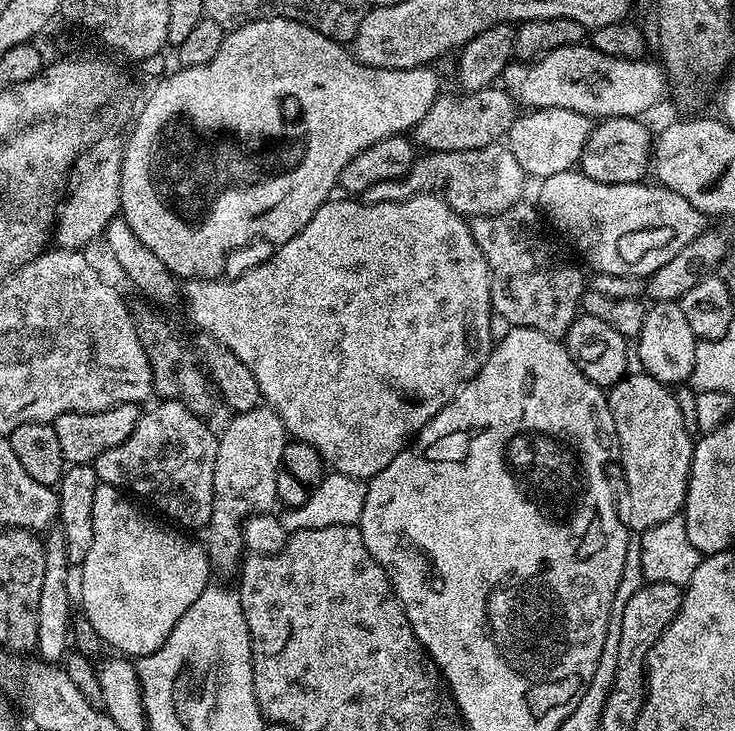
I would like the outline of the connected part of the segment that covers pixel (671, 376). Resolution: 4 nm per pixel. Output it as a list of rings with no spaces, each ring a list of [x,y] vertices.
[[[657,300],[644,313],[642,330],[634,340],[634,355],[640,360],[640,368],[648,376],[669,386],[680,386],[691,381],[696,357],[698,337],[690,330],[682,306],[674,300]]]

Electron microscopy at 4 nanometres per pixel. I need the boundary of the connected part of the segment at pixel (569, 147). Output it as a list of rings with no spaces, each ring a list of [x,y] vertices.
[[[533,108],[517,115],[506,137],[506,147],[518,158],[518,166],[529,176],[560,178],[580,162],[580,155],[594,127],[593,117],[565,108]]]

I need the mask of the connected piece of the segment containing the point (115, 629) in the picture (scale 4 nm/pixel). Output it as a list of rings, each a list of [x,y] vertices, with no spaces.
[[[97,483],[94,490],[94,543],[90,545],[90,554],[80,572],[80,600],[84,603],[82,615],[90,618],[90,626],[98,630],[101,641],[108,644],[117,653],[128,658],[139,658],[158,650],[170,630],[194,606],[198,594],[210,586],[208,572],[210,561],[208,550],[203,543],[191,540],[191,535],[175,527],[163,528],[156,520],[151,520],[140,508],[135,508],[129,497],[112,484]]]

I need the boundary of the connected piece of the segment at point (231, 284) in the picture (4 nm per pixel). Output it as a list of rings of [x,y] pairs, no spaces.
[[[417,194],[403,200],[397,204],[365,204],[360,198],[344,198],[348,200],[336,200],[330,198],[323,204],[314,214],[314,218],[310,218],[310,222],[306,222],[306,226],[302,226],[302,230],[294,237],[290,238],[284,244],[279,245],[275,249],[276,252],[269,260],[264,260],[261,264],[256,264],[253,268],[245,270],[241,276],[236,276],[233,280],[224,280],[225,278],[192,278],[187,281],[188,284],[183,285],[182,300],[184,296],[184,304],[188,307],[188,316],[205,332],[215,343],[221,344],[229,348],[242,363],[246,366],[246,370],[250,370],[250,374],[254,374],[254,382],[258,382],[258,390],[260,391],[263,403],[282,418],[284,423],[284,431],[289,437],[306,442],[310,446],[314,446],[314,450],[320,452],[320,458],[332,472],[340,472],[344,476],[352,476],[356,480],[369,481],[372,477],[378,475],[382,470],[386,470],[386,466],[390,466],[390,462],[394,462],[394,458],[401,450],[407,448],[410,441],[415,437],[416,433],[422,431],[426,426],[426,422],[430,422],[430,418],[434,418],[434,414],[438,414],[438,410],[442,410],[456,397],[457,392],[476,376],[476,371],[480,369],[480,365],[484,363],[485,358],[490,351],[490,345],[493,343],[492,336],[492,320],[494,321],[494,313],[492,310],[492,299],[490,298],[490,274],[486,266],[486,258],[482,258],[482,250],[478,250],[478,242],[474,242],[472,237],[472,229],[469,221],[461,216],[459,212],[450,207],[443,195],[440,194]]]

